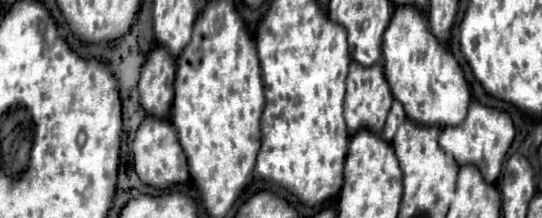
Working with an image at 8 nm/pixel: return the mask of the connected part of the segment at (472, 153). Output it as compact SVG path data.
M478 102L470 104L470 110L462 120L462 124L458 124L456 128L444 128L440 132L442 150L452 154L458 166L468 166L468 164L476 166L488 184L496 184L496 180L500 178L502 162L508 148L512 146L512 140L514 140L514 124L510 116L504 114L502 110L480 106Z

